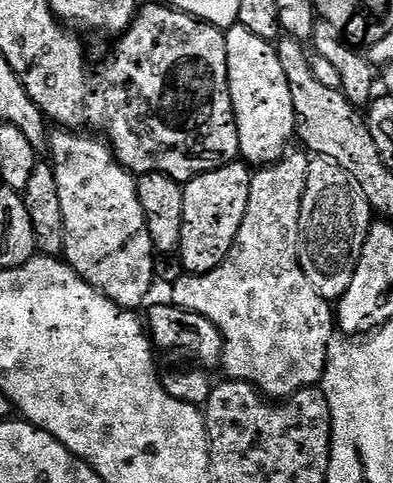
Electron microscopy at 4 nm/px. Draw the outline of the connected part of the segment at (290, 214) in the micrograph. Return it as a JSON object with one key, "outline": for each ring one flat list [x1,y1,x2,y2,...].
{"outline":[[297,150,251,174,248,209,228,257,224,257,219,267,203,275,179,274,169,295,180,309,200,313,220,329,224,337,221,370,226,371,225,378,251,383,263,396,274,401,289,399,300,389,321,384,328,344,336,335,336,311,331,300,320,297,320,293,312,289,312,281,308,281,298,260,300,209,311,156,305,150]]}

